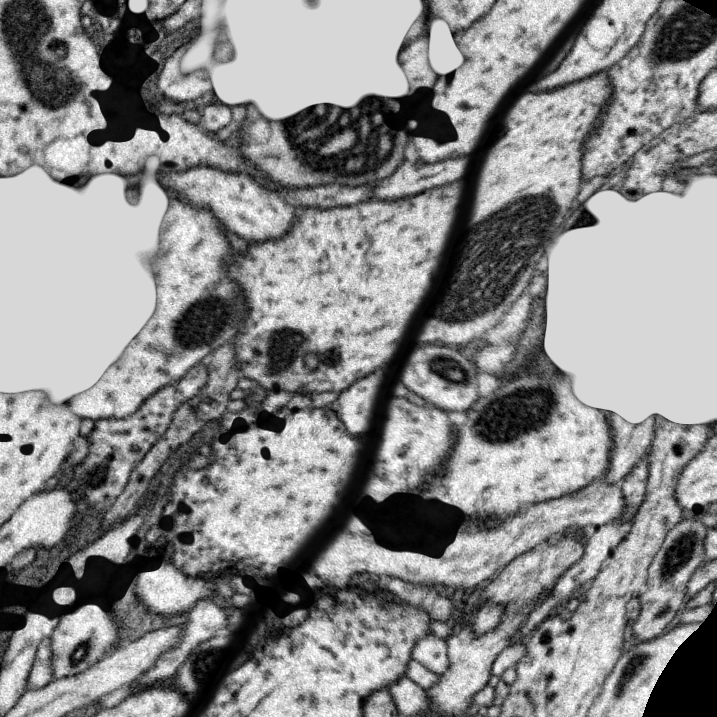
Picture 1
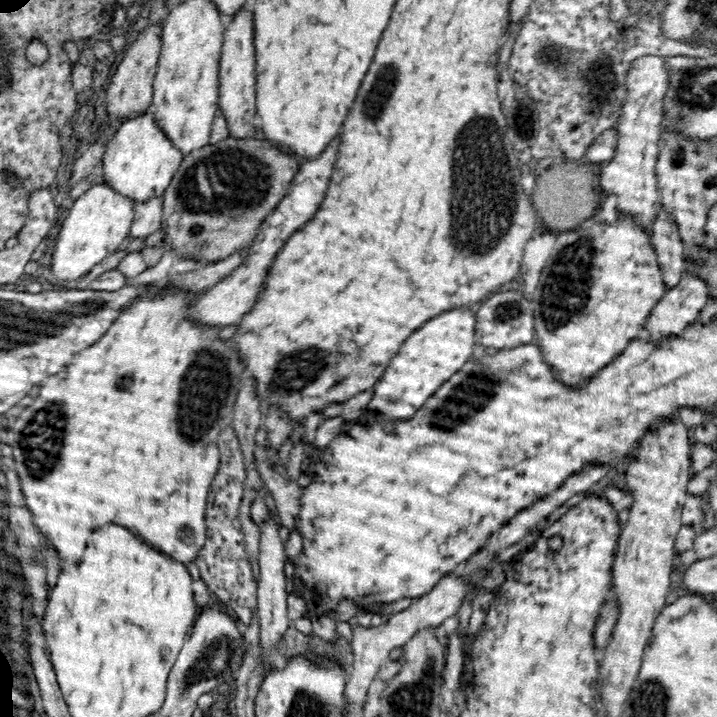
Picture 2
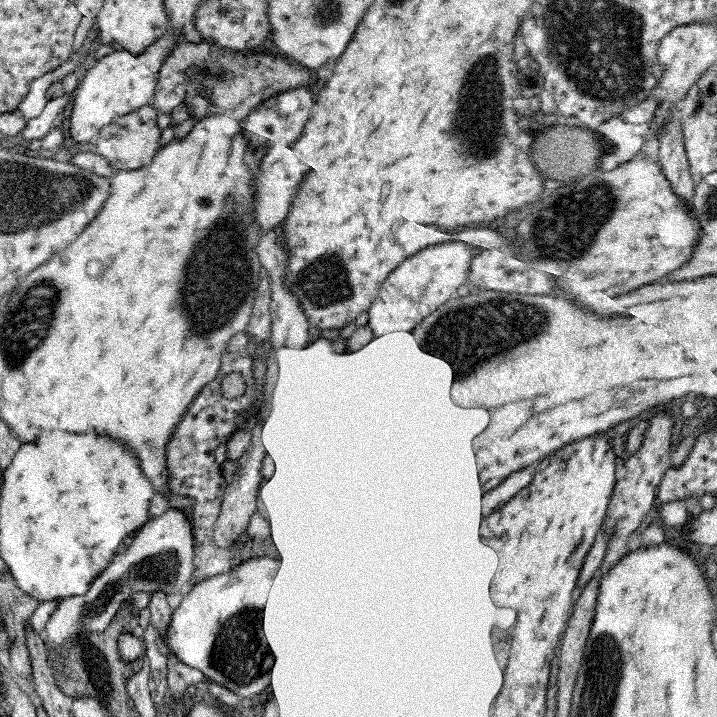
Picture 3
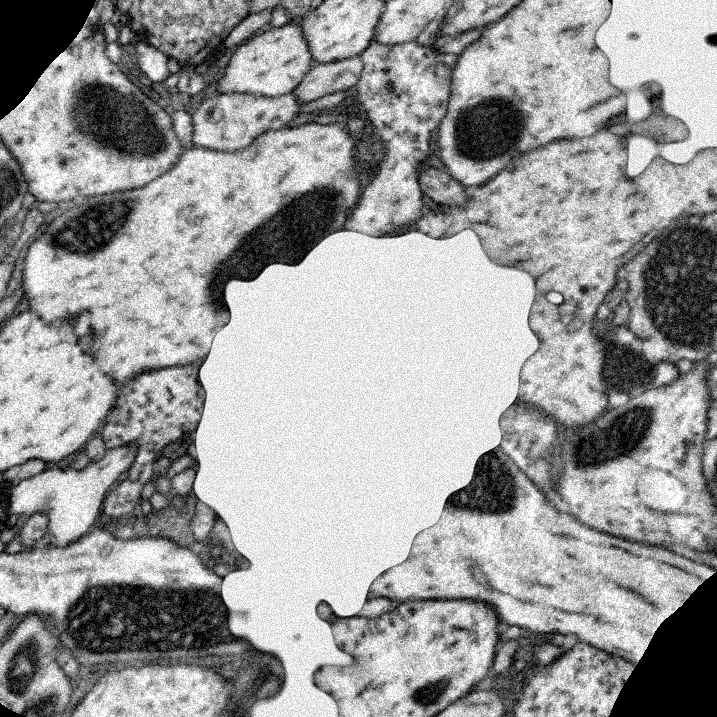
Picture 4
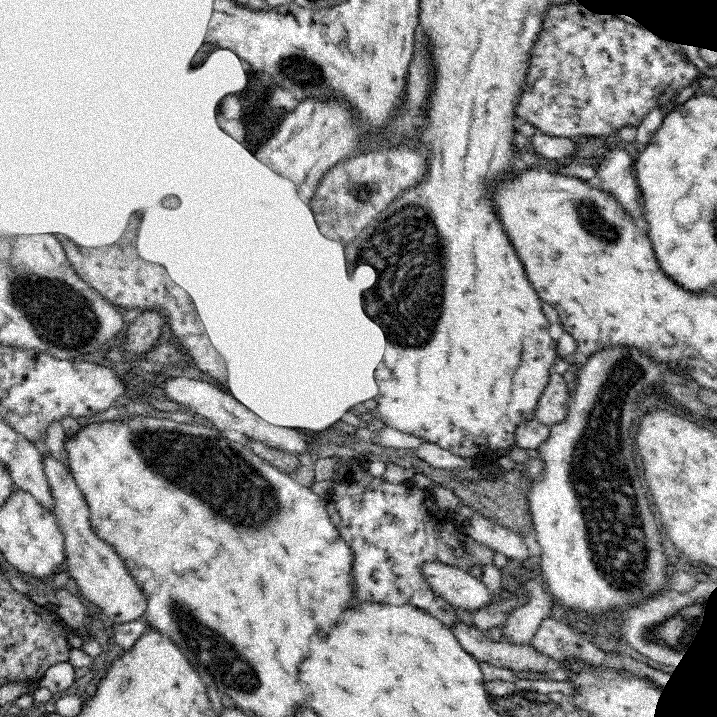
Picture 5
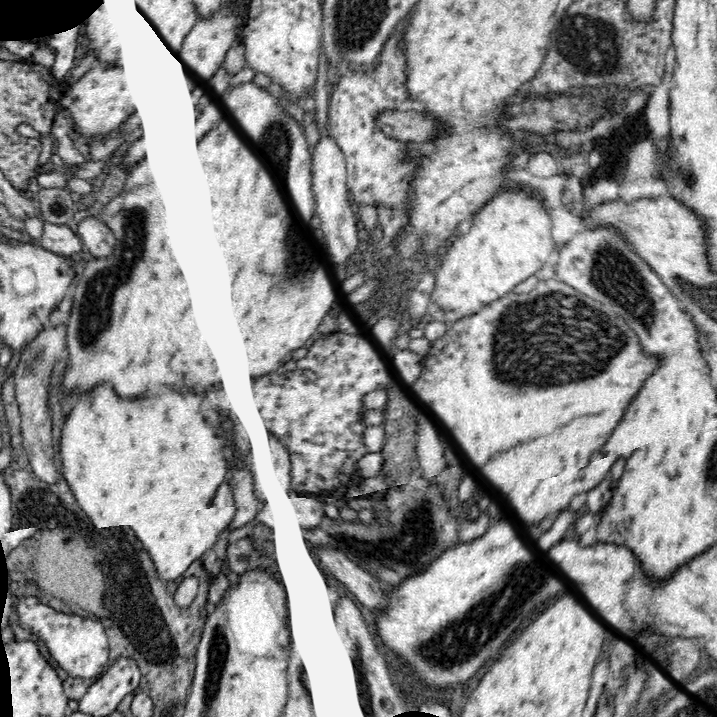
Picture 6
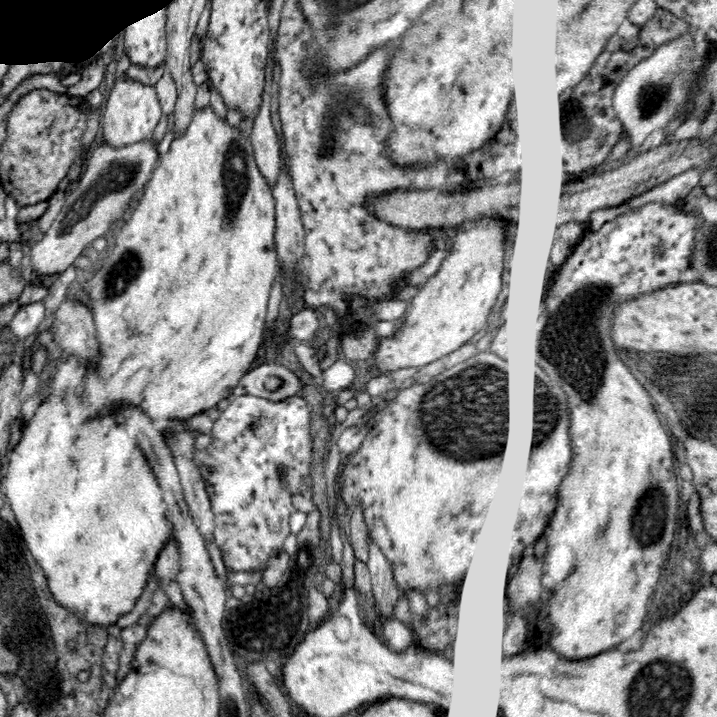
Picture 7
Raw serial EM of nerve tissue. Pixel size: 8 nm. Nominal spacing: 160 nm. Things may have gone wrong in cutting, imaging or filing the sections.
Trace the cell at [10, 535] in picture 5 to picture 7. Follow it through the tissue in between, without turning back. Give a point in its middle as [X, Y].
[132, 112]

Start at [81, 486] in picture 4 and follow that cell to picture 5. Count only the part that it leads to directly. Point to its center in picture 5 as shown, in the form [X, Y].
[465, 592]

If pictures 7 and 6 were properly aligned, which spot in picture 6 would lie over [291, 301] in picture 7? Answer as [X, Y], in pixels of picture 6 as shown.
[337, 245]

